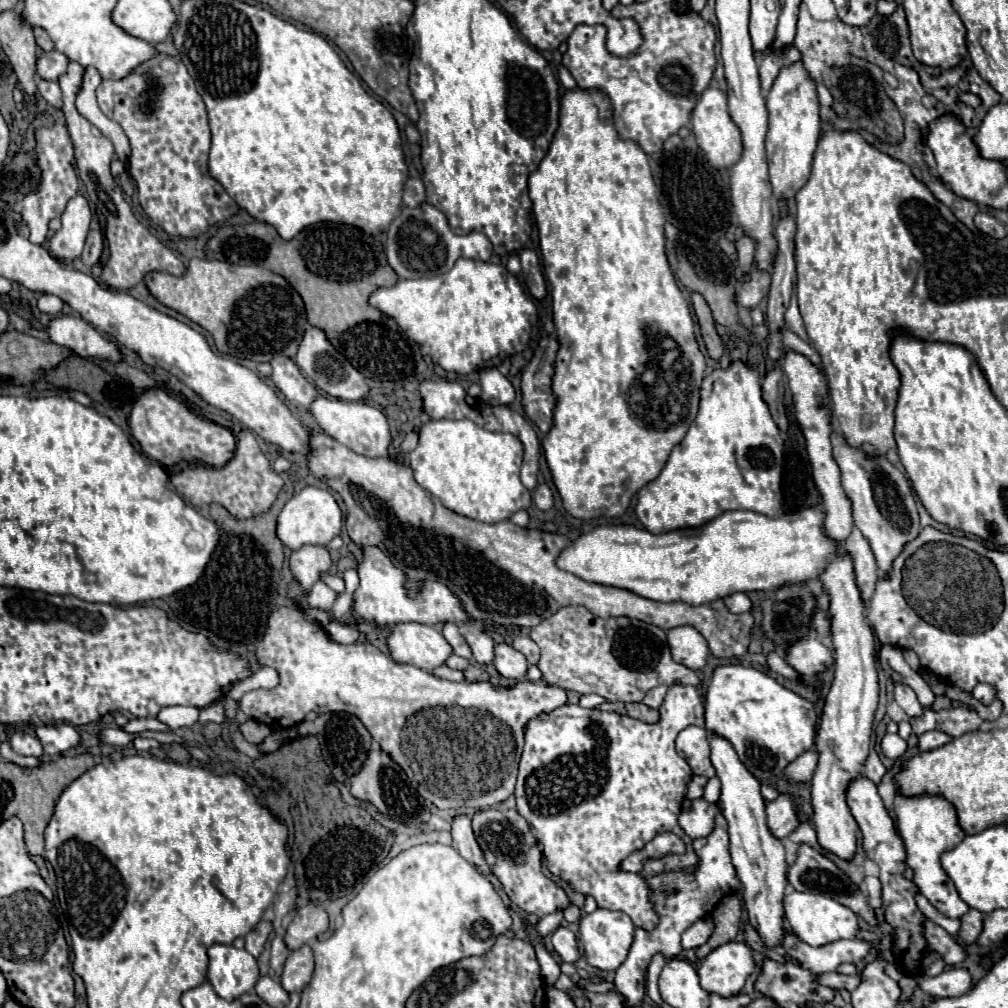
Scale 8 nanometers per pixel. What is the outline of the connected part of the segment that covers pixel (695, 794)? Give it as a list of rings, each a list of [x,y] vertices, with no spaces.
[[[693,776],[688,784],[688,790],[686,792],[686,798],[689,800],[695,800],[703,796],[703,790],[707,784],[708,778],[704,776]]]

